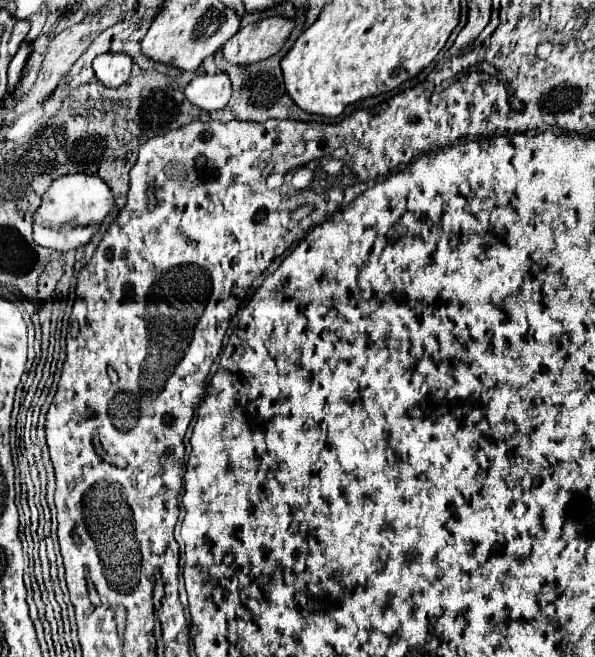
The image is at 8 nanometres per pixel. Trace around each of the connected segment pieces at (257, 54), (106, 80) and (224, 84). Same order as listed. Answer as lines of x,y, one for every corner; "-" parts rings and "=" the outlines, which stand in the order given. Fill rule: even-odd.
265,17
259,23
241,27
225,45
223,57
235,65
255,63
277,53
293,29
293,21
285,17
=
103,53
97,55
93,59
93,69
97,79
105,85
105,87
119,87
121,83
125,83
131,75
131,57
127,53
=
203,73
191,79
191,83
185,87
185,95
197,107
205,111
215,111
227,105
231,97
231,81
225,73

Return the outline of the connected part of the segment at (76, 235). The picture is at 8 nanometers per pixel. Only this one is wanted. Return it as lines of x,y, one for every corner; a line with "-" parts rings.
75,173
57,177
49,189
41,195
41,205
33,213
33,239
41,247
69,251
89,243
99,223
115,207
111,189
97,175

